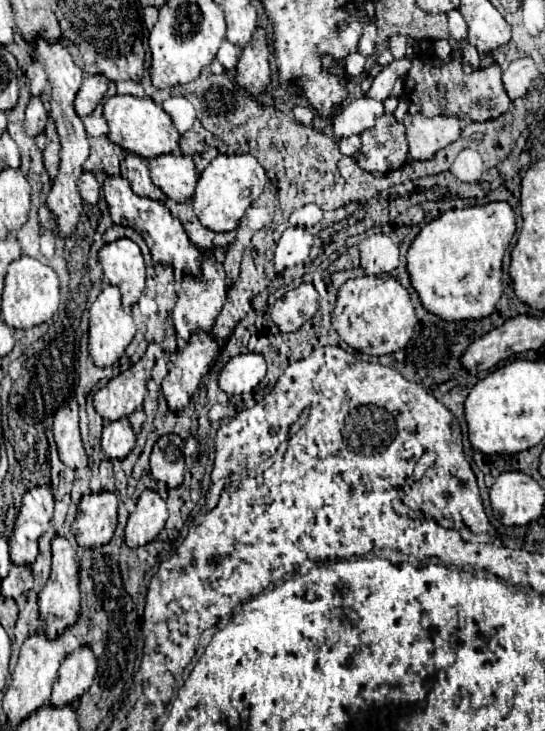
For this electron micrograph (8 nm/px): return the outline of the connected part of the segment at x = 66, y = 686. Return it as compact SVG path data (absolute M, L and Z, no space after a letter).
M80 648L78 652L64 658L58 680L52 686L50 706L76 706L76 700L88 692L96 674L96 660L90 648Z

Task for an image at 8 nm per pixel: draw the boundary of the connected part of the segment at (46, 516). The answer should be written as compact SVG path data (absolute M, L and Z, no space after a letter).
M38 486L24 494L14 532L8 538L10 558L14 564L34 564L38 556L38 538L48 530L54 512L50 486Z

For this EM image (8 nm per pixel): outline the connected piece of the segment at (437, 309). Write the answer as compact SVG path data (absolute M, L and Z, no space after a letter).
M508 202L448 210L426 224L408 250L408 272L424 308L444 320L488 318L502 296L502 258L516 232Z

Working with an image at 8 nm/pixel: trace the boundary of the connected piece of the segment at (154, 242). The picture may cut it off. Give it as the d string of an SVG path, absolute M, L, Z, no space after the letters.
M108 176L106 178L106 182L104 182L104 196L106 196L108 208L110 208L112 222L118 224L118 226L134 228L136 232L140 232L144 242L150 248L150 254L152 254L154 262L170 266L178 278L182 278L182 276L200 278L202 252L190 242L190 238L186 236L180 220L176 216L172 216L170 210L162 202L136 196L132 192L128 180L124 180L122 176Z

